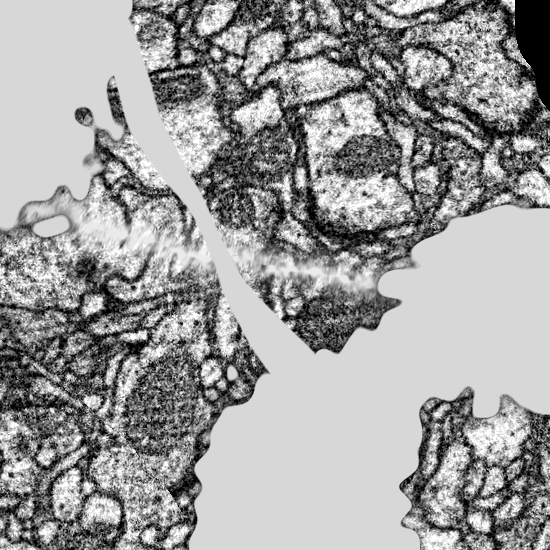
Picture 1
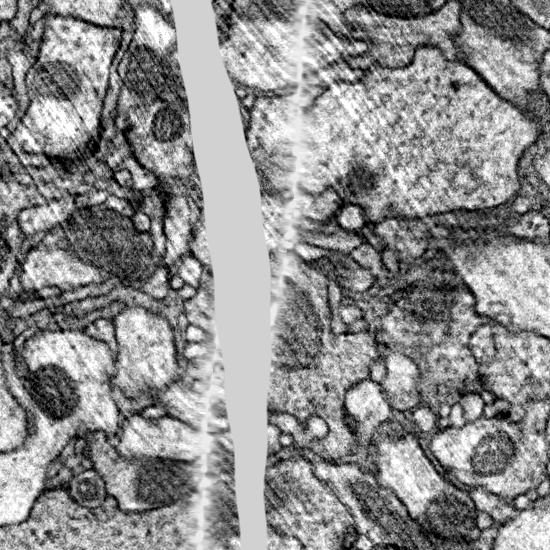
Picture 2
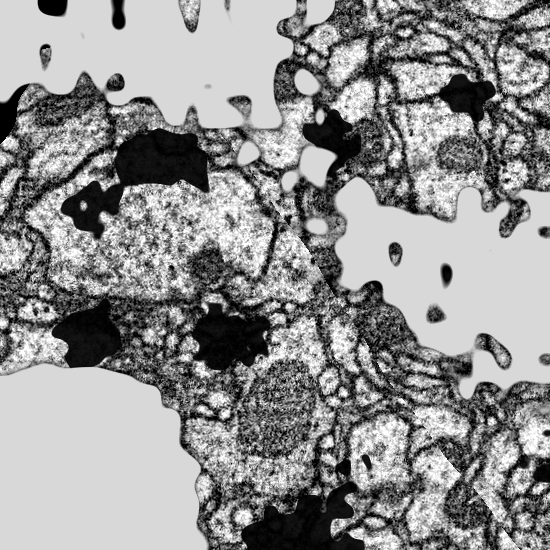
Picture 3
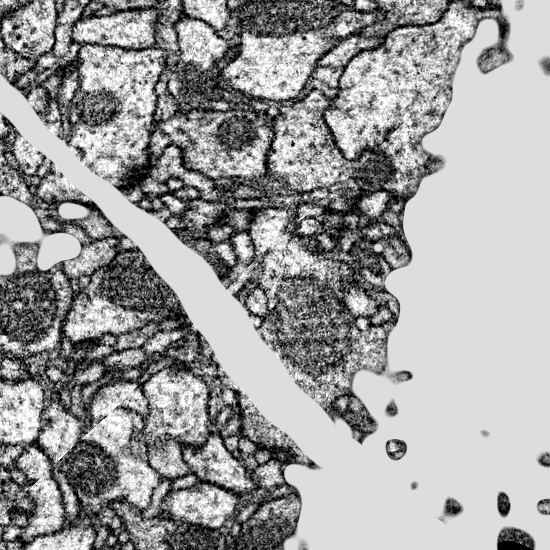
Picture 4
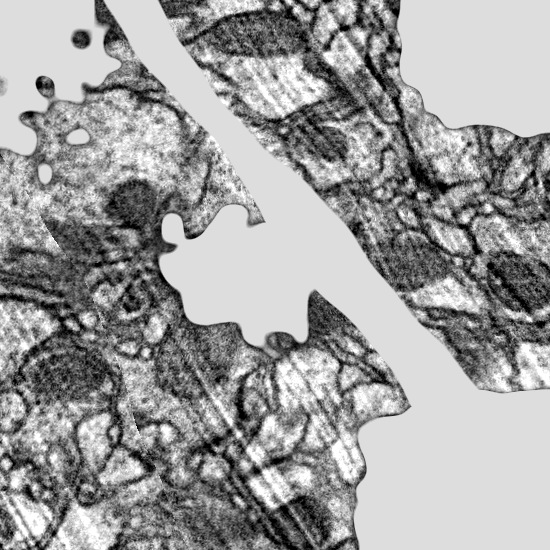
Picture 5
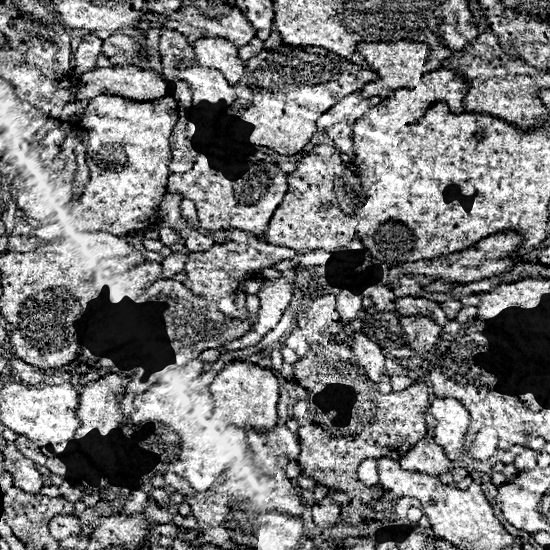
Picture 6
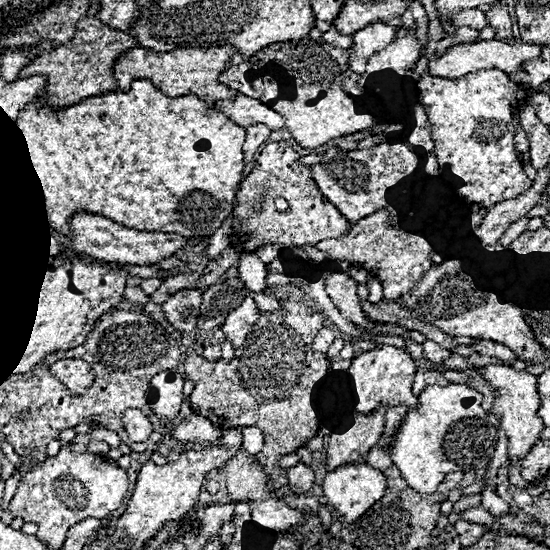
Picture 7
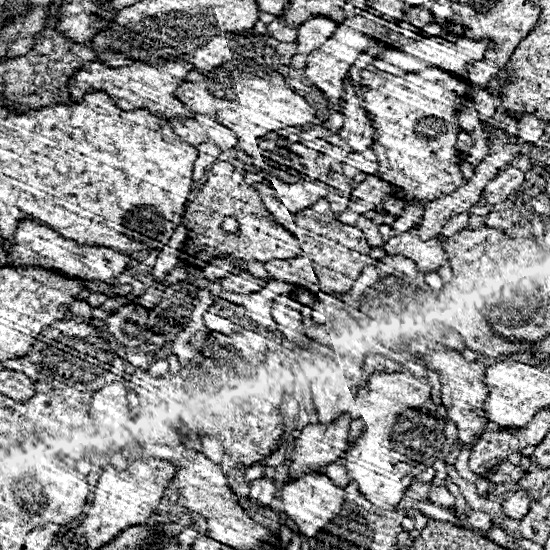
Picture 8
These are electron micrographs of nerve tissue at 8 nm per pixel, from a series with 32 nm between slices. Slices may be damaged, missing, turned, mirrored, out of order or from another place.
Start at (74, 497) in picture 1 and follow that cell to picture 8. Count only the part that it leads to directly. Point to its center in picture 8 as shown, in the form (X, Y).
(110, 410)

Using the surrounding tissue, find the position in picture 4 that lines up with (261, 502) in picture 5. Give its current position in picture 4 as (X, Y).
(227, 519)

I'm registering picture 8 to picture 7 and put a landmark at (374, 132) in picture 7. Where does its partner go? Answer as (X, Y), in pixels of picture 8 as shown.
(313, 125)

